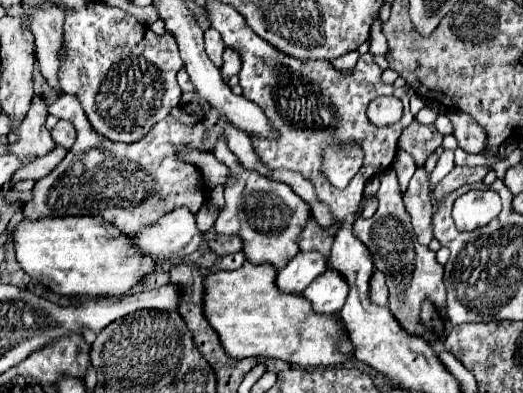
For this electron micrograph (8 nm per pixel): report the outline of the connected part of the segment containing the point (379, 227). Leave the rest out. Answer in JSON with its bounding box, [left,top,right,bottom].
[353,167,445,333]

